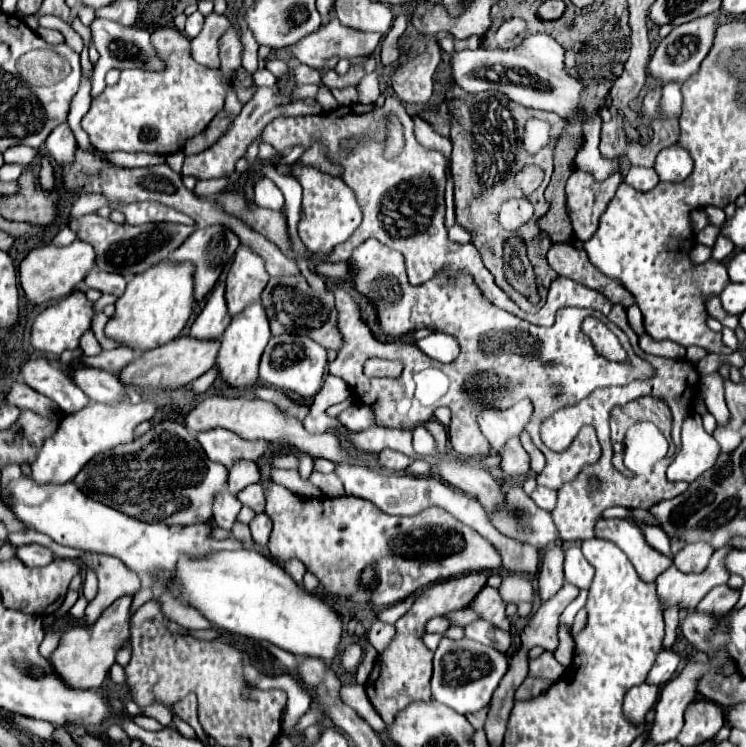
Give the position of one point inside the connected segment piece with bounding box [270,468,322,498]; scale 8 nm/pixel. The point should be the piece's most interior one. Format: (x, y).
(291, 479)

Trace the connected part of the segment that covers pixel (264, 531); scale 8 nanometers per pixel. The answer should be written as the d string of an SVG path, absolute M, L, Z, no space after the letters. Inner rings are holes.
M264 512L256 514L254 522L250 522L250 530L252 530L252 538L254 538L256 544L268 546L270 532L272 532L272 522L270 522L270 518Z

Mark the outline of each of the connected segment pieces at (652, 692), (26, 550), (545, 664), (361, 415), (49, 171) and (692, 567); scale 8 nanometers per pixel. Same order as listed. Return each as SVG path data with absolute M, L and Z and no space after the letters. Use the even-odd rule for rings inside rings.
M640 684L626 692L626 704L624 704L624 716L630 724L640 726L646 720L646 714L650 708L654 708L658 700L658 686Z
M40 544L18 546L16 556L22 558L22 562L26 562L28 566L46 566L46 564L50 564L50 562L54 562L58 558L50 548L40 546Z
M544 650L536 660L530 660L530 676L536 678L548 678L548 680L556 680L560 678L564 672L564 666L558 664L558 660L554 658L552 652Z
M354 404L354 406L346 408L344 412L340 412L338 420L350 432L362 432L376 424L372 408L368 408L366 404Z
M43 162L38 172L38 182L42 184L44 190L54 190L58 186L58 180L54 177L53 168L49 162Z
M698 542L694 546L684 546L674 556L674 566L680 572L702 572L708 566L710 556L712 556L710 546L706 546L704 542Z

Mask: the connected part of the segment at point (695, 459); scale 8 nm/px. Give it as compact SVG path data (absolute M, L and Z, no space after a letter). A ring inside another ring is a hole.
M692 412L682 424L682 448L668 466L666 476L672 482L694 482L700 474L714 466L718 454L718 444L704 432L700 414Z

